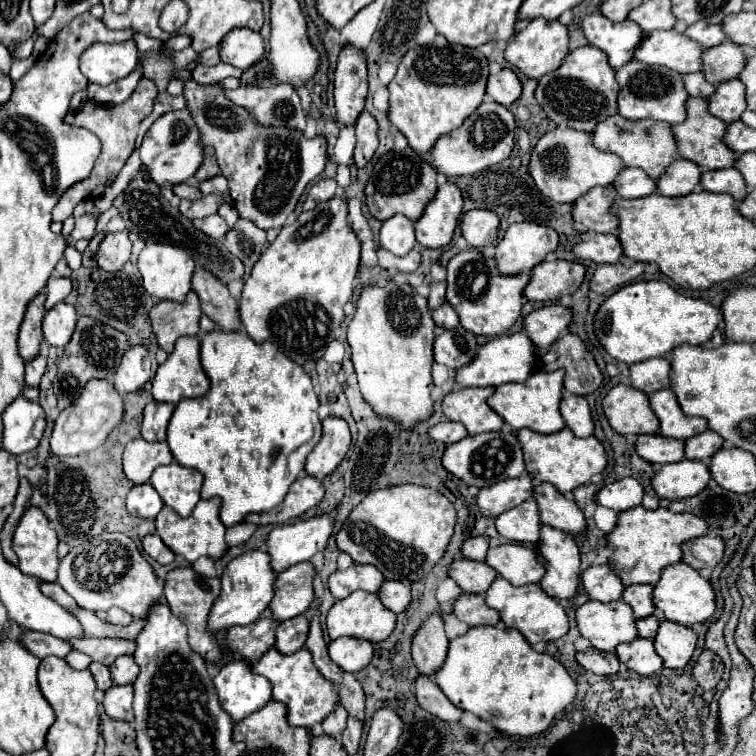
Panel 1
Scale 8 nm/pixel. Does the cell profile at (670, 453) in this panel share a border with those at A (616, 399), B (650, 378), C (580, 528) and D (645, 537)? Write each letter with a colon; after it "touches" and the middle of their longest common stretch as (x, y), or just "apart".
A: touches (648, 433)
B: apart
C: apart
D: apart

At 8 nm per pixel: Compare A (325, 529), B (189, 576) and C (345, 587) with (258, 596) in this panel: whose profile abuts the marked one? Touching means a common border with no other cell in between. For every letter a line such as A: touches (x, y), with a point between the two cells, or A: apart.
A: touches (270, 562)
B: touches (212, 606)
C: apart

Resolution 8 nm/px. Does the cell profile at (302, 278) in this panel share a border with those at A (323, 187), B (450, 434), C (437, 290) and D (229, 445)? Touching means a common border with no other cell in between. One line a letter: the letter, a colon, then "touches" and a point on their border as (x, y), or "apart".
A: touches (321, 202)
B: apart
C: apart
D: touches (274, 345)

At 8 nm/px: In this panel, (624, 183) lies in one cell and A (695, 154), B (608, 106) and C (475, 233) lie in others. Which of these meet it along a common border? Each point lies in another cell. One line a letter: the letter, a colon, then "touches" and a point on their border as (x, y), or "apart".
A: apart
B: apart
C: apart

